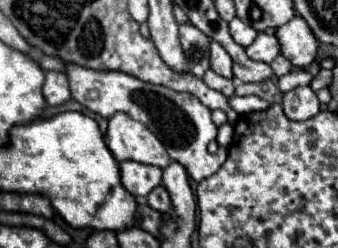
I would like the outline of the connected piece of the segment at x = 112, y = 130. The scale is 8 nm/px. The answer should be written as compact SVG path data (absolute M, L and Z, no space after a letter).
M115 113L107 127L107 147L113 157L123 161L137 161L165 169L171 163L163 143L141 123L127 113Z

